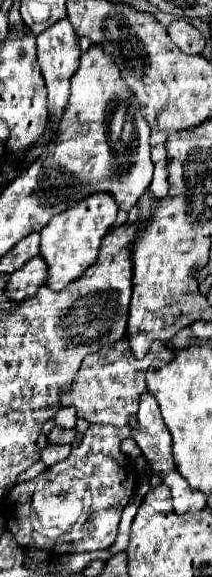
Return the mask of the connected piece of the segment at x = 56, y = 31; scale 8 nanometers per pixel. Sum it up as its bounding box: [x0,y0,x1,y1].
[38,18,80,124]

